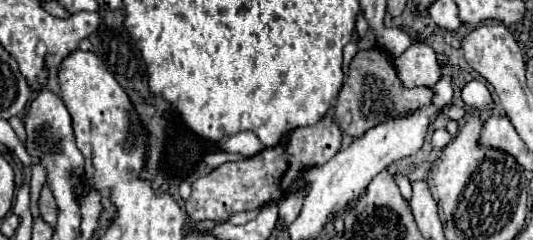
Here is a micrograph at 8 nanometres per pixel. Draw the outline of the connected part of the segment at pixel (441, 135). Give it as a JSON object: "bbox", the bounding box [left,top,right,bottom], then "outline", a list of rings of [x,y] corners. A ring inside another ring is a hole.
{"bbox":[431,129,453,151],"outline":[[[437,129],[437,131],[433,133],[433,141],[431,141],[431,143],[433,143],[433,149],[435,149],[435,151],[443,149],[447,143],[451,143],[451,139],[453,139],[453,137],[447,133],[447,129]]]}

